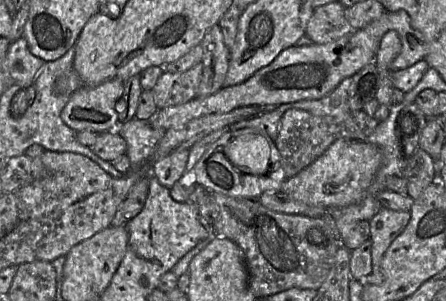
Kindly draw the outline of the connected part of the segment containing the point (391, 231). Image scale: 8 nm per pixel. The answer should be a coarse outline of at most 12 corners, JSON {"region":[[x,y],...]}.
{"region":[[381,207],[370,224],[372,271],[384,281],[381,262],[410,220],[410,211]]}

